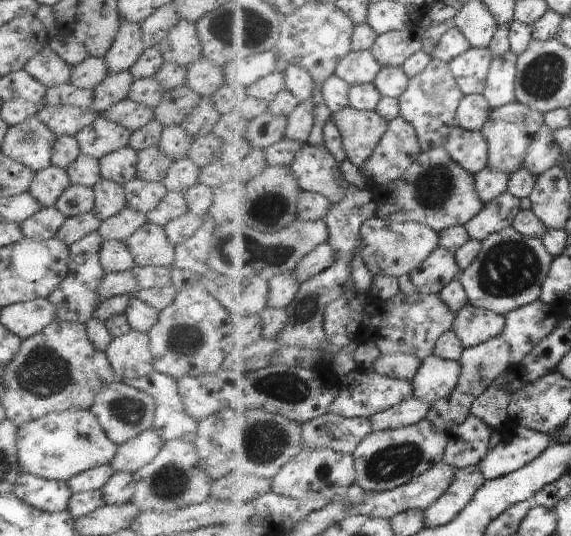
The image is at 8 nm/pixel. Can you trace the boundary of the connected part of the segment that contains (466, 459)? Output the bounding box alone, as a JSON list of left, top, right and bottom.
[445,415,494,468]

